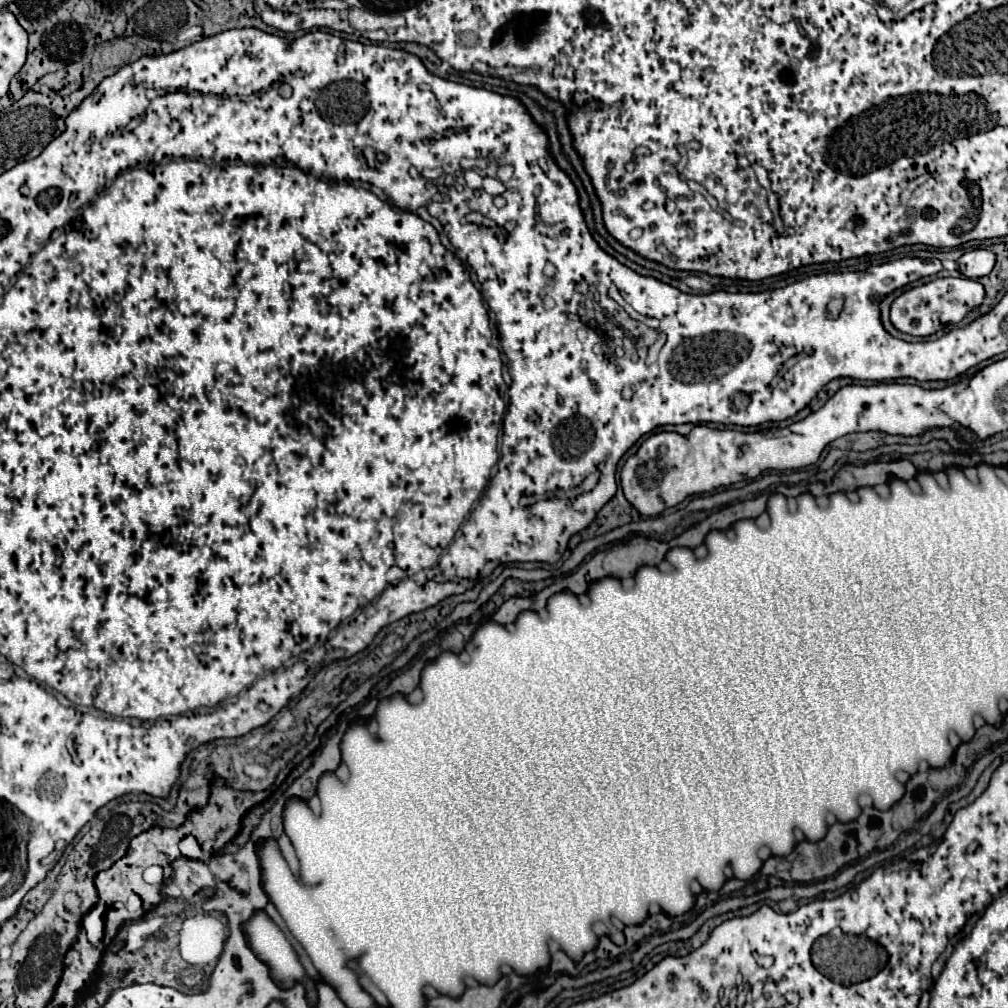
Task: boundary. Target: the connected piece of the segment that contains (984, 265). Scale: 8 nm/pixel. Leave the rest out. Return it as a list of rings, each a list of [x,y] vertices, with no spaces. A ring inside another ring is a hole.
[[[971,250],[965,252],[959,260],[959,272],[967,278],[987,276],[995,266],[995,254],[991,250]]]

